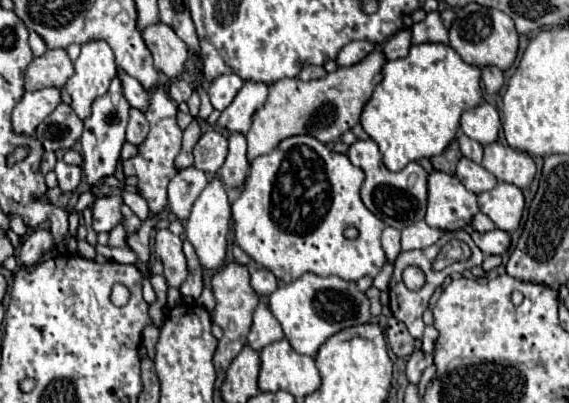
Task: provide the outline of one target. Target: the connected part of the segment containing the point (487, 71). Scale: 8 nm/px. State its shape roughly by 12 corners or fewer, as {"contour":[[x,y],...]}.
{"contour":[[496,66],[482,68],[486,92],[494,94],[504,84],[504,74]]}

